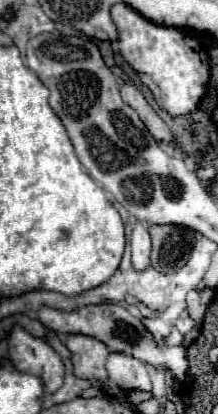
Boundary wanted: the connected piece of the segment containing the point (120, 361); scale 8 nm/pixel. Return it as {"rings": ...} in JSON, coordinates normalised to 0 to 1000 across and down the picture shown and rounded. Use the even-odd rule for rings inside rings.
{"rings":[[[509,853],[491,867],[491,901],[537,935],[693,944],[693,915],[674,886],[592,857]]]}

